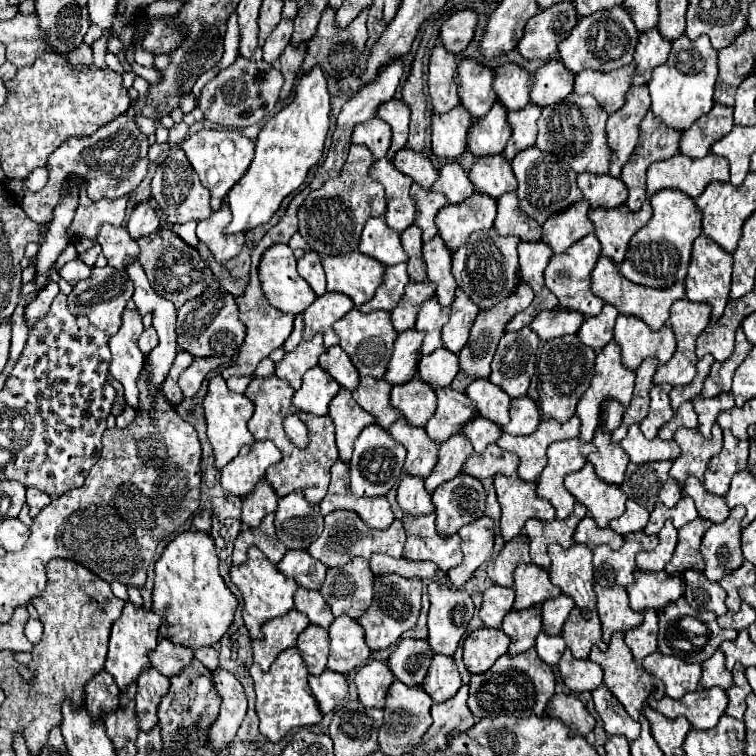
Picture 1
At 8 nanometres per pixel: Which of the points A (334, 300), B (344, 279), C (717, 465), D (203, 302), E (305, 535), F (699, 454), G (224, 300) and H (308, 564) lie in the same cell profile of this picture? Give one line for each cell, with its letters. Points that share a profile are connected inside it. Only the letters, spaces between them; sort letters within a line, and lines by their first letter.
A
B
C
D G
E
F
H

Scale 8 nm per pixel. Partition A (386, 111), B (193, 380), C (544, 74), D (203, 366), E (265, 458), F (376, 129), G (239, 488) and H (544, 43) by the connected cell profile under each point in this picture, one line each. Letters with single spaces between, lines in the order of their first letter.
A
B D
C
E G
F
H

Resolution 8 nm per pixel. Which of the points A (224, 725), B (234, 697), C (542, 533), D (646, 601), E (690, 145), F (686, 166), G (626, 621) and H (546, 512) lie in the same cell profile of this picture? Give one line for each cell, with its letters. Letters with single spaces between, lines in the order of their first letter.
A B
C
D
E
F
G
H

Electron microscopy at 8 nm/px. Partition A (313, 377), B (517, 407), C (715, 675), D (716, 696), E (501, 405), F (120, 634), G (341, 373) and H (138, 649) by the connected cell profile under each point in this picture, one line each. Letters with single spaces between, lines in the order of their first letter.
A
B
C
D
E
F H
G

